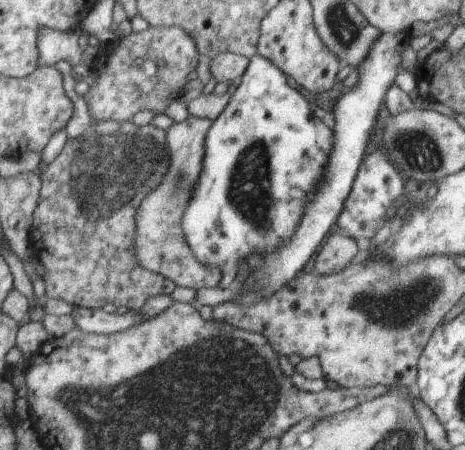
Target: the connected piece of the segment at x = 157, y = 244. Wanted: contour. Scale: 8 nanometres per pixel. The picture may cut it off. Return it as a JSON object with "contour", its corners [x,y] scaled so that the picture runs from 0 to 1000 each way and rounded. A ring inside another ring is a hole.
{"contour":[[[406,258],[359,287],[366,384],[357,387],[340,413],[308,442],[290,473],[290,493],[297,496],[297,553],[290,556],[290,571],[301,591],[368,622],[378,636],[415,647],[432,640],[454,644],[475,620],[465,591],[439,591],[417,573],[389,507],[394,467],[400,464],[400,451],[409,449],[419,400],[426,396],[428,378],[434,378],[443,291],[452,273],[454,267]]]}

